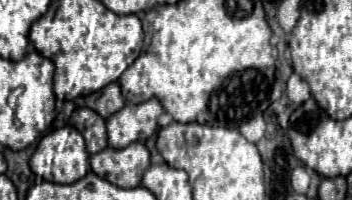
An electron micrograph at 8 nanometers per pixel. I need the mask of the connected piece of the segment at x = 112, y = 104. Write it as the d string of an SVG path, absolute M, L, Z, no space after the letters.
M109 83L107 87L103 87L101 91L97 93L91 93L87 99L85 99L87 107L97 111L103 119L107 119L109 115L113 115L115 111L119 111L123 105L125 105L125 99L121 95L121 89L119 89L119 83Z

